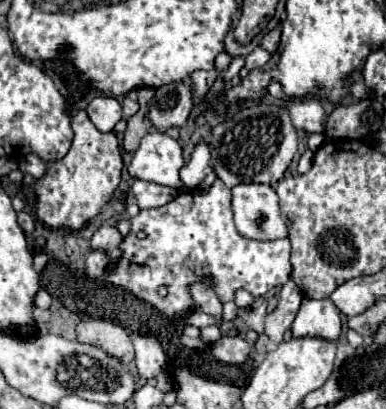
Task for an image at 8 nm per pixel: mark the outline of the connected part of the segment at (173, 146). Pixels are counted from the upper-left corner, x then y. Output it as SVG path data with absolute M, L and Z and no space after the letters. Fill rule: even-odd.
M149 132L147 138L141 140L141 146L133 154L127 172L133 178L149 180L155 184L181 188L179 168L183 166L183 152L177 140L167 136L165 132Z

